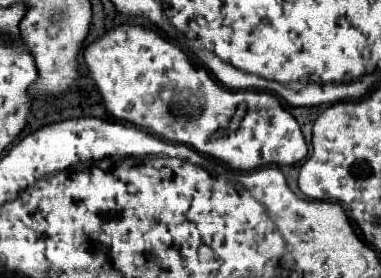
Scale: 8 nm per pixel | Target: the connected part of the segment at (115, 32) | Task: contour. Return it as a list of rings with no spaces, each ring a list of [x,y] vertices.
[[[116,26],[108,30],[102,38],[84,48],[84,60],[98,92],[106,104],[106,110],[118,118],[126,120],[146,132],[164,138],[168,142],[186,144],[202,154],[210,154],[236,170],[254,170],[266,164],[296,164],[308,154],[306,140],[300,132],[294,116],[281,105],[273,93],[254,90],[230,90],[220,86],[204,68],[196,68],[188,56],[164,40],[150,28],[144,26]]]

